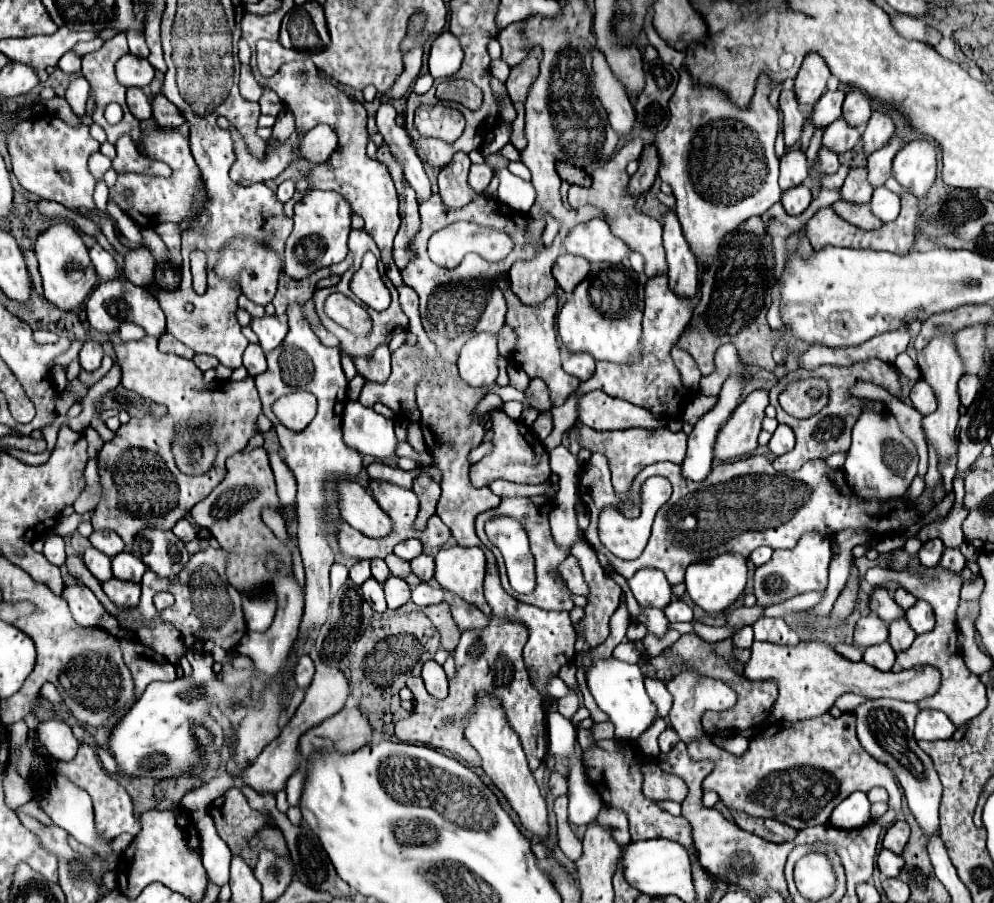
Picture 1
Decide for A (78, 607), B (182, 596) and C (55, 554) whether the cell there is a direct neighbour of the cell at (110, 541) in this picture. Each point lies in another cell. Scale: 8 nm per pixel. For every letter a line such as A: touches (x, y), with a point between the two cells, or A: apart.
A: apart
B: apart
C: apart

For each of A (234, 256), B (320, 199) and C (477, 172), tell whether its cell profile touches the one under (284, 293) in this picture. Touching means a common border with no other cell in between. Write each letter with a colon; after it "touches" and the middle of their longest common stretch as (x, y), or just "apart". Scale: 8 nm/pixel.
A: touches (277, 283)
B: touches (314, 270)
C: apart

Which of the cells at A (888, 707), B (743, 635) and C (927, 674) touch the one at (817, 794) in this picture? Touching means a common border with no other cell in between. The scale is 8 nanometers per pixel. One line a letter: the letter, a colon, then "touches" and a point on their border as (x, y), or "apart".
A: touches (876, 758)
B: apart
C: touches (800, 720)

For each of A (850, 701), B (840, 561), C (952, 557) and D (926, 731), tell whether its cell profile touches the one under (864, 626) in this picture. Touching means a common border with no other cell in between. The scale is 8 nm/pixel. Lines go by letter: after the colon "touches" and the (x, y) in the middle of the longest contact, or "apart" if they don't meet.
A: apart
B: apart
C: apart
D: apart

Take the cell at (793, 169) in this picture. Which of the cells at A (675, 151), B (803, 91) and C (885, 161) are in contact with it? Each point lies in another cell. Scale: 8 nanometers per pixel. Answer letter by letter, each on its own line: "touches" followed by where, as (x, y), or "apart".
A: touches (778, 176)
B: apart
C: apart

